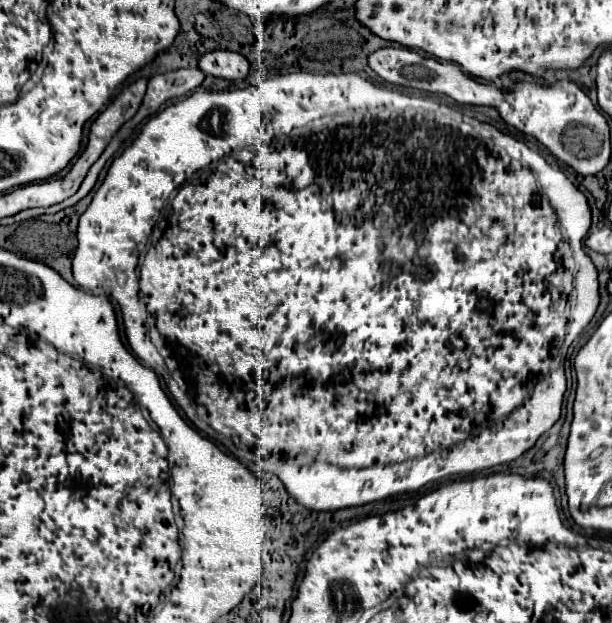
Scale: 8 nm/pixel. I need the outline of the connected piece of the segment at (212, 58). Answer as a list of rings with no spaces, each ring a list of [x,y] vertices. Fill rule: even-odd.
[[[212,51],[200,57],[198,67],[214,77],[222,79],[244,79],[248,75],[250,63],[246,57],[234,51]]]

